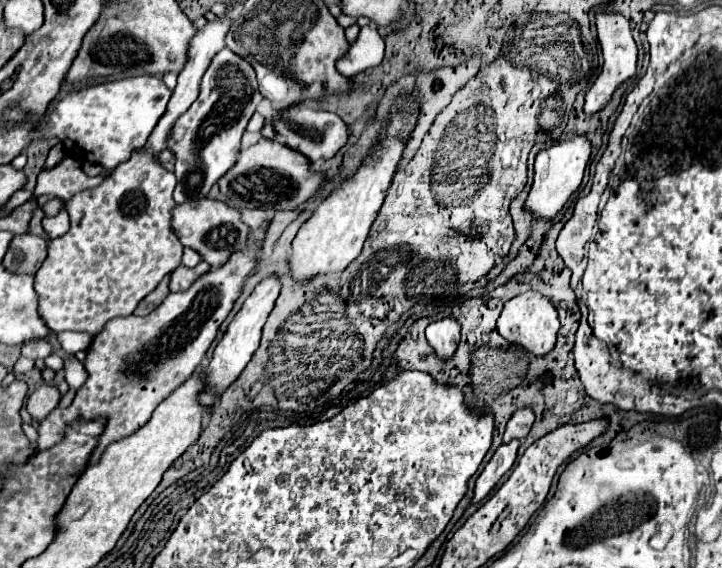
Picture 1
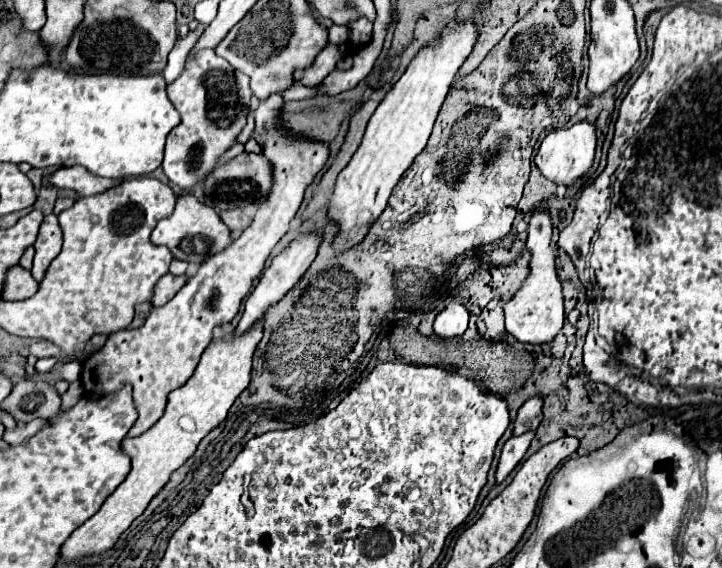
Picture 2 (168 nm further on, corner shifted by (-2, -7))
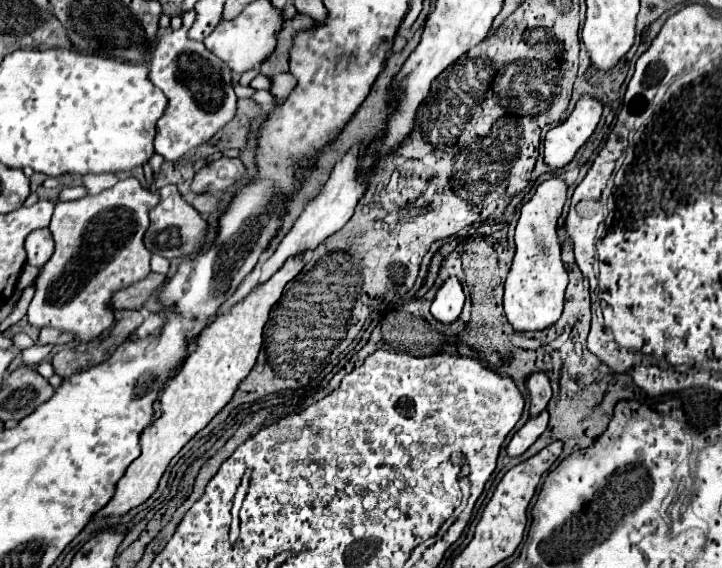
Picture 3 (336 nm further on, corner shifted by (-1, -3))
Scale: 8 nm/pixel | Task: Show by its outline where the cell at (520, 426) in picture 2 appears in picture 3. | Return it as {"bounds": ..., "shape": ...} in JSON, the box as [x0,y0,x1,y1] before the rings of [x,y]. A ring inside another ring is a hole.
{"bounds":[526,372,552,416],"shape":[[[534,372],[528,378],[526,386],[530,390],[530,416],[536,416],[548,406],[548,400],[552,396],[550,380],[548,380],[548,376],[544,372]]]}

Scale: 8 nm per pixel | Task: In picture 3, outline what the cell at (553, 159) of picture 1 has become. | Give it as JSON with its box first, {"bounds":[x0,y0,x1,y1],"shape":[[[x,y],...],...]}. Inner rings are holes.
{"bounds":[544,96,602,170],"shape":[[[580,96],[572,114],[558,124],[556,128],[548,130],[546,144],[544,144],[544,160],[546,164],[556,170],[566,166],[576,150],[592,136],[602,116],[602,104],[594,96]]]}

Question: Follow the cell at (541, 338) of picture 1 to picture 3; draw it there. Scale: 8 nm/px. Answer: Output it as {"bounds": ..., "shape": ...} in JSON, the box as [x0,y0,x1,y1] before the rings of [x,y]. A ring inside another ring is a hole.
{"bounds":[504,176,568,330],"shape":[[[552,176],[536,186],[534,196],[522,204],[514,234],[516,254],[504,284],[504,312],[514,330],[544,330],[552,326],[564,306],[564,290],[568,286],[568,272],[560,260],[558,218],[566,204],[568,184]]]}

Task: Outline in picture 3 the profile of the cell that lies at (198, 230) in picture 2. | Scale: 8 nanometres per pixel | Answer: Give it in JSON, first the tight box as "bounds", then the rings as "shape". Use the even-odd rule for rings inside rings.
{"bounds":[144,186,206,260],"shape":[[[164,186],[156,190],[156,194],[160,194],[160,202],[150,210],[150,226],[144,234],[144,246],[152,254],[160,254],[168,260],[200,252],[206,236],[206,222],[202,216],[180,196],[176,186]]]}

